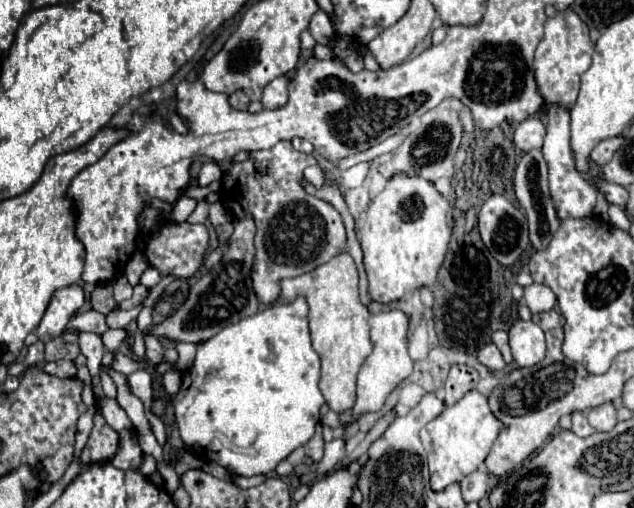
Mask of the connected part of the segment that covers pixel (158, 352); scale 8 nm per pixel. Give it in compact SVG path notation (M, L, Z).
M144 332L144 344L146 344L146 358L148 358L152 364L156 364L156 370L158 370L160 374L164 374L166 370L172 370L170 364L164 364L164 362L162 362L164 348L162 348L162 344L160 344L160 340L158 340L156 336Z

